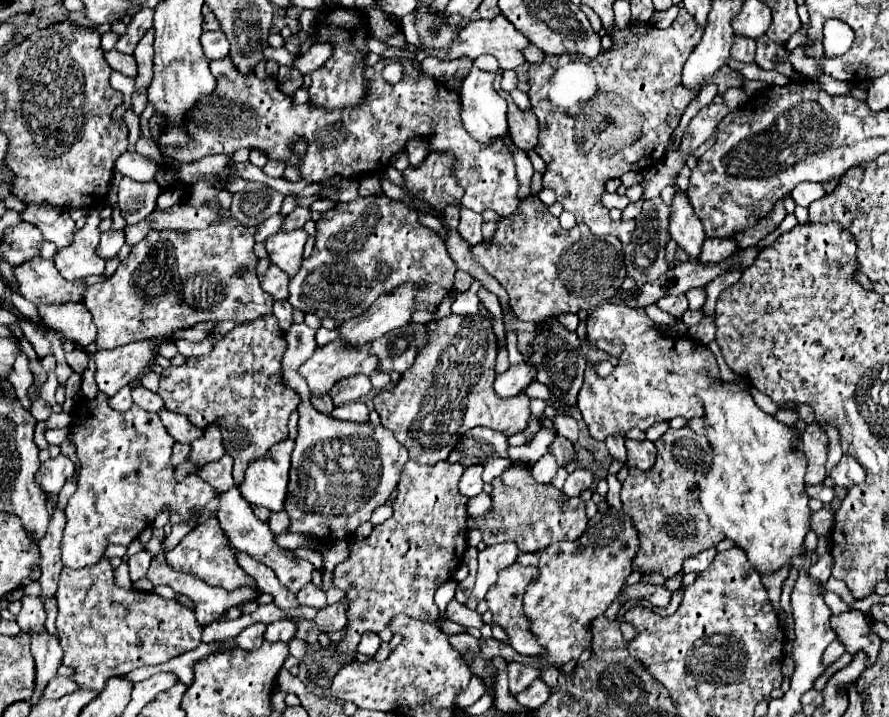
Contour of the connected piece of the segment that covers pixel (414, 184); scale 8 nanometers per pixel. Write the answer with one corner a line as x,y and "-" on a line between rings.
432,152
426,156
420,168
406,168
404,186
418,200
426,202
432,210
444,212
446,206
460,204
464,188
456,184
452,176
452,156
442,152

